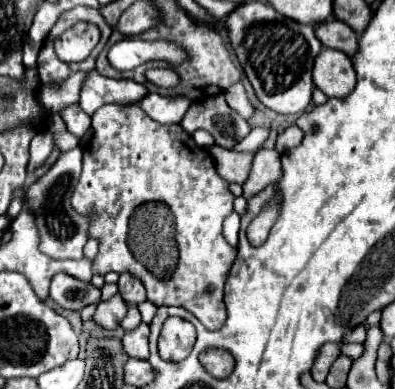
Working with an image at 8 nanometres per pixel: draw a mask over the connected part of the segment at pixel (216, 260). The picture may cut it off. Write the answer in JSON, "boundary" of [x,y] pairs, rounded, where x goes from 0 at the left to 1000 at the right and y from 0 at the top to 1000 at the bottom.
{"boundary":[[[276,267],[261,272],[256,283],[246,283],[235,298],[235,355],[230,365],[215,375],[210,386],[210,447],[205,463],[180,504],[180,530],[200,545],[200,550],[220,550],[230,555],[230,586],[225,586],[225,607],[235,607],[241,617],[251,617],[251,653],[235,668],[235,704],[256,704],[266,710],[271,699],[327,699],[342,715],[352,715],[372,746],[372,771],[382,771],[392,787],[458,787],[468,797],[478,797],[484,807],[494,807],[504,817],[504,828],[529,843],[529,848],[554,848],[575,817],[570,802],[570,776],[565,776],[565,735],[580,704],[580,689],[595,668],[595,638],[585,638],[565,602],[559,602],[559,581],[565,566],[590,545],[590,514],[595,504],[580,488],[580,468],[565,463],[544,432],[544,411],[534,401],[529,386],[504,380],[494,370],[494,360],[484,355],[484,344],[473,344],[458,319],[428,319],[428,324],[408,324],[387,308],[377,308],[377,298],[367,298],[367,288],[357,288],[357,278],[347,278],[342,267],[327,272],[296,272],[296,267]]]}

